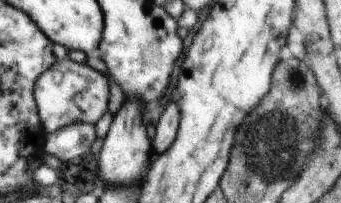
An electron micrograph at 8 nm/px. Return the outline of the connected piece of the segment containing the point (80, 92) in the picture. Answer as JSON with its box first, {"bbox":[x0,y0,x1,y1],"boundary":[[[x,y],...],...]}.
{"bbox":[34,57,109,134],"boundary":[[[65,57],[41,74],[34,86],[34,99],[44,134],[55,132],[73,123],[96,125],[109,106],[109,80],[85,63]]]}

